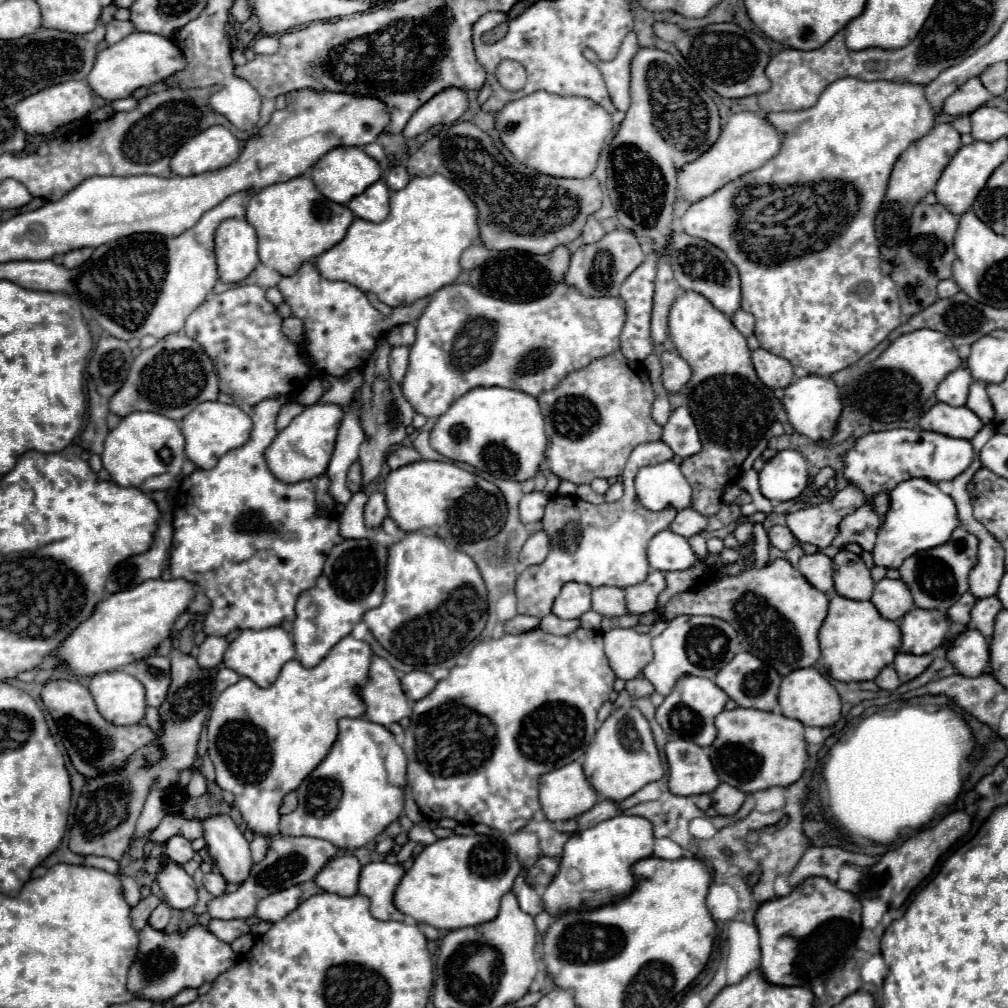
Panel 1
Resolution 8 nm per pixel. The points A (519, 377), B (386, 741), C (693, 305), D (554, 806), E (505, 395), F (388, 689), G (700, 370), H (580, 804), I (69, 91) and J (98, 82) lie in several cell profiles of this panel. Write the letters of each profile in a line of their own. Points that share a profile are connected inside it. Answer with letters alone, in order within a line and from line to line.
A
B
C G
D H
E
F
I
J

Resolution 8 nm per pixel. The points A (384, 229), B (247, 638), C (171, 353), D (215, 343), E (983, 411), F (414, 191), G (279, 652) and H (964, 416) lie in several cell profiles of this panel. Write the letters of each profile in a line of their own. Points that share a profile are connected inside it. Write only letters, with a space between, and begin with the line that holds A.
A F
B G
C
D
E
H

